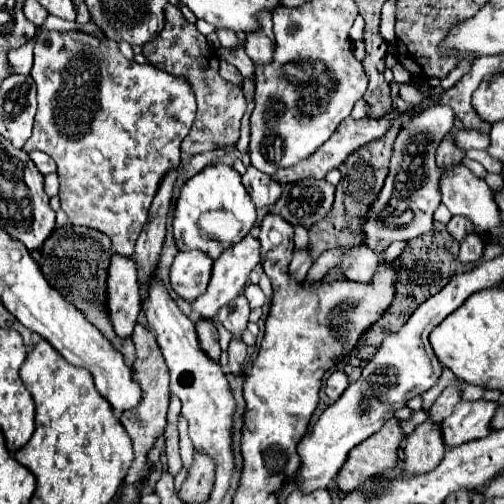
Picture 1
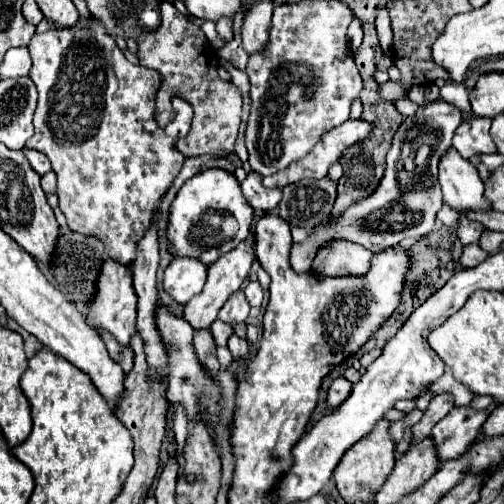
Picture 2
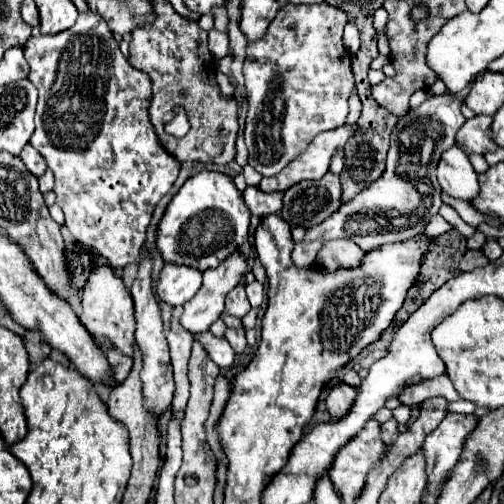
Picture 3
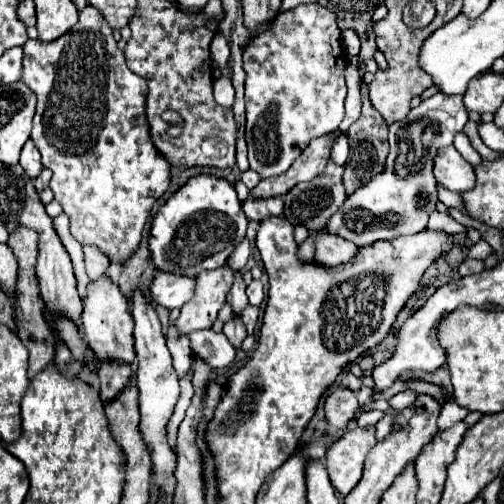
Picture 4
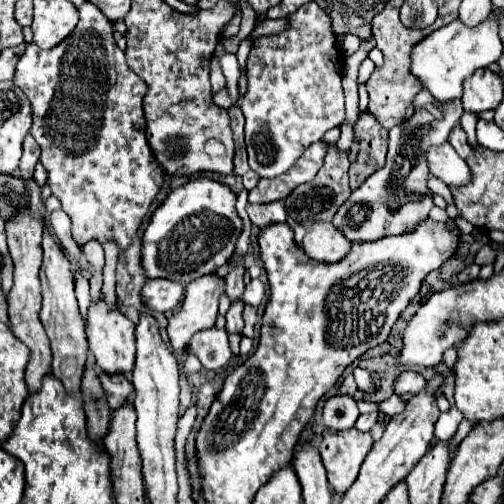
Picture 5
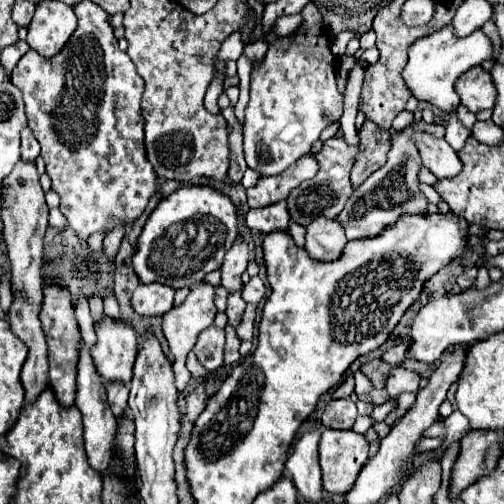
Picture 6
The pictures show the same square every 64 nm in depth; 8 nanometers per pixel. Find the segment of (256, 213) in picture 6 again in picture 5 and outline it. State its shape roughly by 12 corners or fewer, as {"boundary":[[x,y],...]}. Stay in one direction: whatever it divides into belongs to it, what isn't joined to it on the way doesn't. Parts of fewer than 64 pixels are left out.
{"boundary":[[284,202],[248,204],[250,222],[258,228],[286,222]]}

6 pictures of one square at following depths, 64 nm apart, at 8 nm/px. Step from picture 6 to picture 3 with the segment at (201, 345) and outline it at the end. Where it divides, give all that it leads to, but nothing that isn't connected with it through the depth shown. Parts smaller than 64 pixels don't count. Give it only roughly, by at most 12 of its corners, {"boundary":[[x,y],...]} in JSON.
{"boundary":[[210,330],[196,338],[210,360],[220,368],[234,362],[228,340],[212,336]]}

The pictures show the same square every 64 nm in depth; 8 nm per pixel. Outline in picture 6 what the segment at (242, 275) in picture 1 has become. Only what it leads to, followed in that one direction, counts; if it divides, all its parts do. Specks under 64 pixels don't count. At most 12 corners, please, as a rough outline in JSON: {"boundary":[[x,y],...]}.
{"boundary":[[200,282],[162,316],[178,396],[198,334],[214,322],[214,286]]}

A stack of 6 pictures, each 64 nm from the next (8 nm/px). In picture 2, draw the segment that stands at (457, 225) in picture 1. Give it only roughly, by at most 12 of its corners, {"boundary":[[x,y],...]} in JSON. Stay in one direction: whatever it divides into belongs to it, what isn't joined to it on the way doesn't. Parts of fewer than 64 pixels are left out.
{"boundary":[[460,218],[456,228],[464,246],[476,244],[484,232],[482,224]]}

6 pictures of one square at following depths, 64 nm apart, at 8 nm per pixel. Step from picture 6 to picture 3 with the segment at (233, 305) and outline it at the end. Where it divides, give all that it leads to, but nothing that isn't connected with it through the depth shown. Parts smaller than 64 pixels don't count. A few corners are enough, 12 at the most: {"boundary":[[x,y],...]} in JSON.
{"boundary":[[226,328],[224,338],[236,350],[246,350],[244,328]]}

